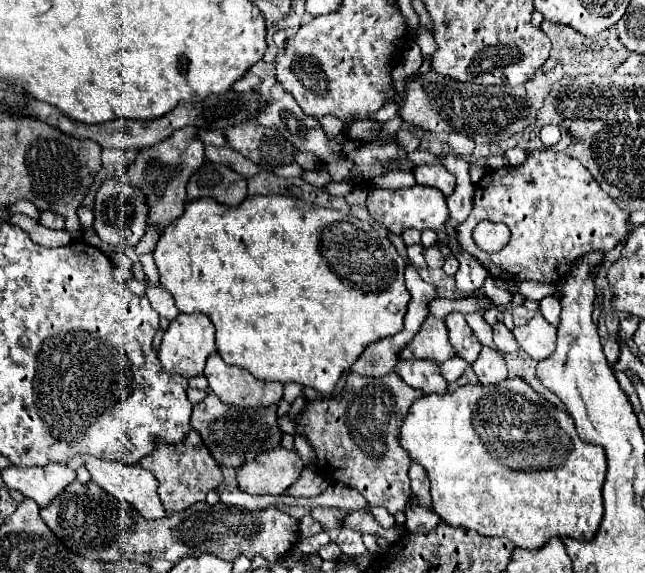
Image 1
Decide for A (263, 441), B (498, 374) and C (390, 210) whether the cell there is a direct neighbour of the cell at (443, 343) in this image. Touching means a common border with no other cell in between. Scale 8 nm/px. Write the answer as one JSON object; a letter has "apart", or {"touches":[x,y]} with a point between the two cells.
{"A":"apart","B":"apart","C":"apart"}

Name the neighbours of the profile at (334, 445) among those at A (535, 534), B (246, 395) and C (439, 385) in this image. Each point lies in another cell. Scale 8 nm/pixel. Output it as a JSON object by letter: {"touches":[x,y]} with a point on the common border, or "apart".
{"A":{"touches":[399,428]},"B":"apart","C":{"touches":[407,383]}}

